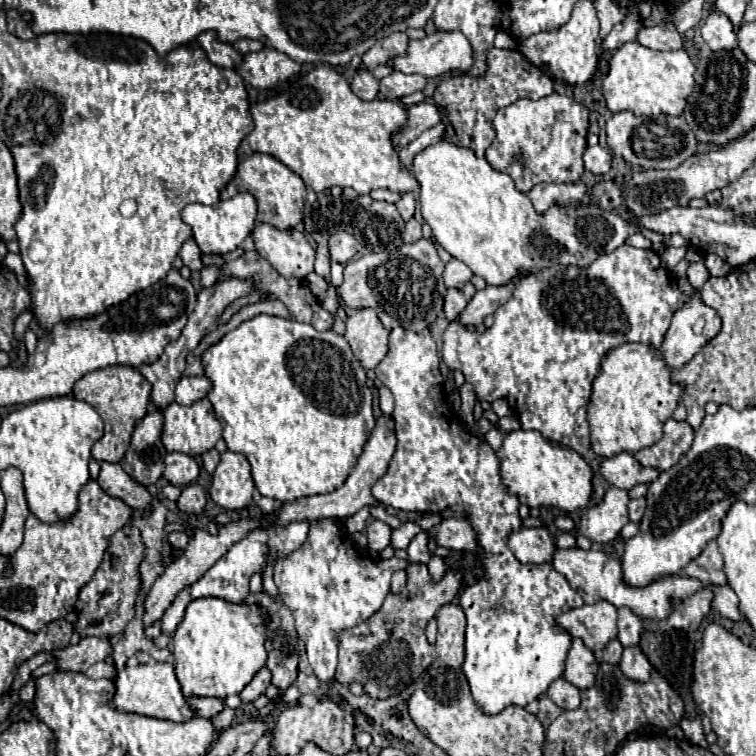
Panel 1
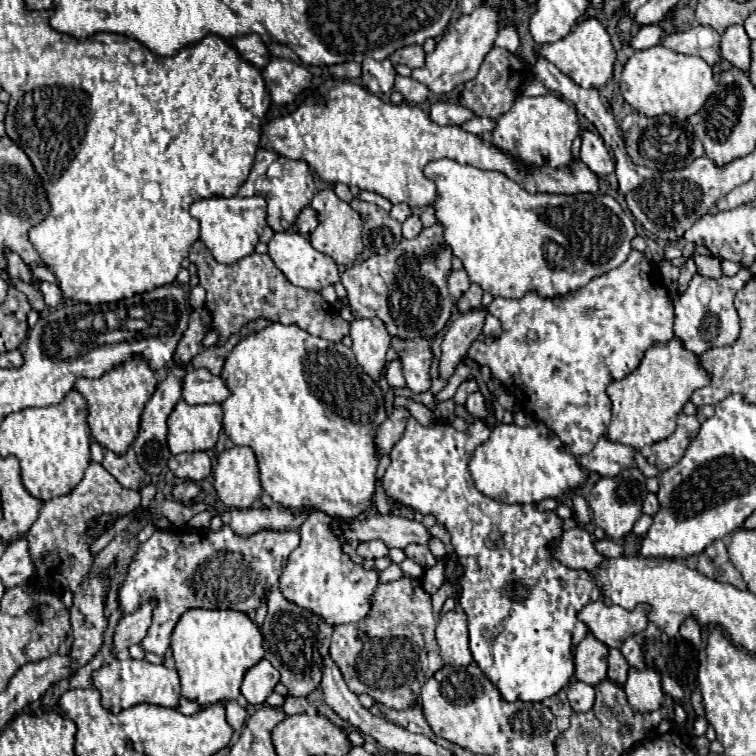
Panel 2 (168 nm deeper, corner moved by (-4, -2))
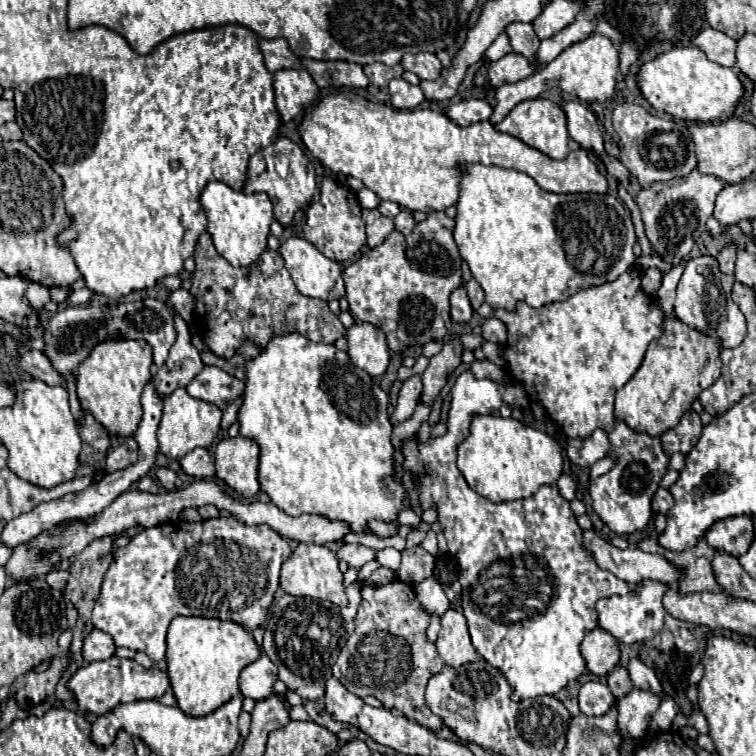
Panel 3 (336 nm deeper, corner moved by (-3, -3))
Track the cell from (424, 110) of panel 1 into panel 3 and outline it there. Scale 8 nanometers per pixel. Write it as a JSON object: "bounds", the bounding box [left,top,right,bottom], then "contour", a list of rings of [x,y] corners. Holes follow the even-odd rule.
{"bounds":[447,98,493,126],"contour":[[[471,98],[459,104],[453,104],[447,112],[447,116],[459,126],[469,126],[481,120],[489,120],[491,114],[493,114],[493,106],[481,98]]]}

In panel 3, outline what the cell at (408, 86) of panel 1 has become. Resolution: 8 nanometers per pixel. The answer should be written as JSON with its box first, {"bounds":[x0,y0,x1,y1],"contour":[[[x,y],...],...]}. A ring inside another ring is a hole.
{"bounds":[389,78,425,110],"contour":[[[395,78],[389,82],[389,102],[397,110],[413,110],[421,106],[425,100],[419,86],[411,86],[403,78]]]}

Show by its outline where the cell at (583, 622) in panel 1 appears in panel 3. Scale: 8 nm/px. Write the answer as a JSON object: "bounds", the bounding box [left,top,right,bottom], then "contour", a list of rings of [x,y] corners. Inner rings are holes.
{"bounds":[597,580,669,644],"contour":[[[641,580],[625,596],[609,596],[609,598],[599,600],[597,602],[599,626],[603,630],[611,632],[623,644],[653,640],[655,634],[663,628],[663,620],[667,614],[663,608],[663,596],[667,590],[669,590],[669,586],[661,584],[657,580]]]}

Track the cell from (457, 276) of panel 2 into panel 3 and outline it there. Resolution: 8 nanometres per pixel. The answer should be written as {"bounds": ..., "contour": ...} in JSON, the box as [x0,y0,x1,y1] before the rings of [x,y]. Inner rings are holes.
{"bounds":[451,286,473,322],"contour":[[[461,286],[451,294],[451,318],[455,322],[469,322],[471,316],[473,316],[473,308],[469,304],[465,288]]]}

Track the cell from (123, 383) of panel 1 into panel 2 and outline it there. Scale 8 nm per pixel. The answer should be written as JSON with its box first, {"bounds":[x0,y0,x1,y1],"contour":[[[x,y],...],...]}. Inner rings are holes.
{"bounds":[74,355,158,455],"contour":[[[134,355],[130,361],[122,363],[108,375],[102,375],[100,379],[78,379],[74,387],[86,397],[88,413],[90,413],[88,425],[90,425],[92,439],[104,449],[116,455],[124,455],[138,433],[140,413],[146,401],[156,391],[156,385],[158,379],[154,371],[148,367],[148,363],[144,363],[144,359],[140,359],[140,355]]]}

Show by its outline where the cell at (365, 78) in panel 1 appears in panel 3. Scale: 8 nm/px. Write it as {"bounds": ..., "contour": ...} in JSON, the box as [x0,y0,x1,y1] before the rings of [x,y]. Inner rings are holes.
{"bounds":[365,62,403,88],"contour":[[[375,62],[375,64],[369,64],[365,66],[365,76],[369,78],[371,86],[375,88],[387,88],[389,80],[393,78],[401,78],[403,74],[403,66],[401,64],[395,64],[395,66],[385,66],[381,62]]]}

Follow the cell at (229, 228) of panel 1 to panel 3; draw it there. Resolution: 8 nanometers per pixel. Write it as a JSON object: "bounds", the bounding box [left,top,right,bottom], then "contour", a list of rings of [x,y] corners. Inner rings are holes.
{"bounds":[201,182,273,266],"contour":[[[209,182],[201,194],[201,206],[209,220],[207,232],[211,234],[217,252],[229,264],[249,266],[267,248],[269,226],[273,222],[273,204],[265,192],[245,194],[241,190],[233,190],[223,182]]]}

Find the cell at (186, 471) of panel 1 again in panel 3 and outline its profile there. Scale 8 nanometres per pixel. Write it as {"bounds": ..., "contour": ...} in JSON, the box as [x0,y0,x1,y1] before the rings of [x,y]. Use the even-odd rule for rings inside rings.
{"bounds":[181,448,215,478],"contour":[[[195,448],[185,458],[181,458],[181,466],[189,476],[195,478],[213,478],[215,476],[215,460],[207,448]]]}

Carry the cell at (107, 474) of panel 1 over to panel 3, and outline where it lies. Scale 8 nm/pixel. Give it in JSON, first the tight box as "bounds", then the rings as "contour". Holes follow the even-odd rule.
{"bounds":[105,436,137,472],"contour":[[[133,436],[125,438],[117,448],[111,448],[111,452],[107,454],[105,460],[105,472],[115,472],[115,470],[123,470],[129,464],[133,464],[137,460],[137,442]]]}

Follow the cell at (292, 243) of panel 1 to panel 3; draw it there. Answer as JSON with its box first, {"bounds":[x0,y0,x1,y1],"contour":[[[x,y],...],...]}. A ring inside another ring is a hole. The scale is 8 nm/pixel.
{"bounds":[279,236,345,300],"contour":[[[291,236],[285,242],[281,242],[279,248],[285,266],[297,286],[297,290],[305,296],[311,298],[321,298],[321,300],[339,300],[345,296],[345,286],[343,286],[343,278],[341,278],[341,266],[339,262],[325,258],[313,244],[309,244],[305,238],[299,236]]]}

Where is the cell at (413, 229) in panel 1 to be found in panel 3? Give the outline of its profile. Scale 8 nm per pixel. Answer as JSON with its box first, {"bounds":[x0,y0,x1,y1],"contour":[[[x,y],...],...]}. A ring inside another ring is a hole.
{"bounds":[393,208,415,234],"contour":[[[403,208],[403,210],[393,218],[393,224],[395,224],[395,230],[399,230],[399,232],[403,232],[403,234],[411,232],[411,228],[415,226],[415,220],[413,220],[411,210],[405,210],[405,208]]]}

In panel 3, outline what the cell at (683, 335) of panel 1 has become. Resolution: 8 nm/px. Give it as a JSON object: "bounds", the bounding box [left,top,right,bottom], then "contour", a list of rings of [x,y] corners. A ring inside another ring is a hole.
{"bounds":[675,256,747,348],"contour":[[[713,256],[691,258],[677,284],[675,316],[687,326],[719,338],[723,348],[737,348],[747,334],[747,326],[745,326],[745,316],[739,312],[739,306],[731,300],[733,282],[735,282],[735,276],[723,274],[719,270],[717,258]]]}

